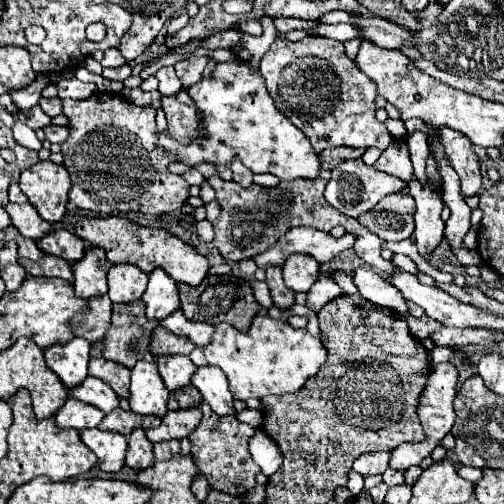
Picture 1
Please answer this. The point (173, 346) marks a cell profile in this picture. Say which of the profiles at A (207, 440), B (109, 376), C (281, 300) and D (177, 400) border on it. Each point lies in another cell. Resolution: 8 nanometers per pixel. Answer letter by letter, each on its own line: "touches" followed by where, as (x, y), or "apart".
A: apart
B: apart
C: apart
D: apart

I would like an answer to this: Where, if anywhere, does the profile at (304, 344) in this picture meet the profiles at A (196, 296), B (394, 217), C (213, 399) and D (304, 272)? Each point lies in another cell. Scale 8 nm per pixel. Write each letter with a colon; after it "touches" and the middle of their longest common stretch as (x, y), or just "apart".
A: touches (235, 327)
B: apart
C: touches (225, 376)
D: apart

